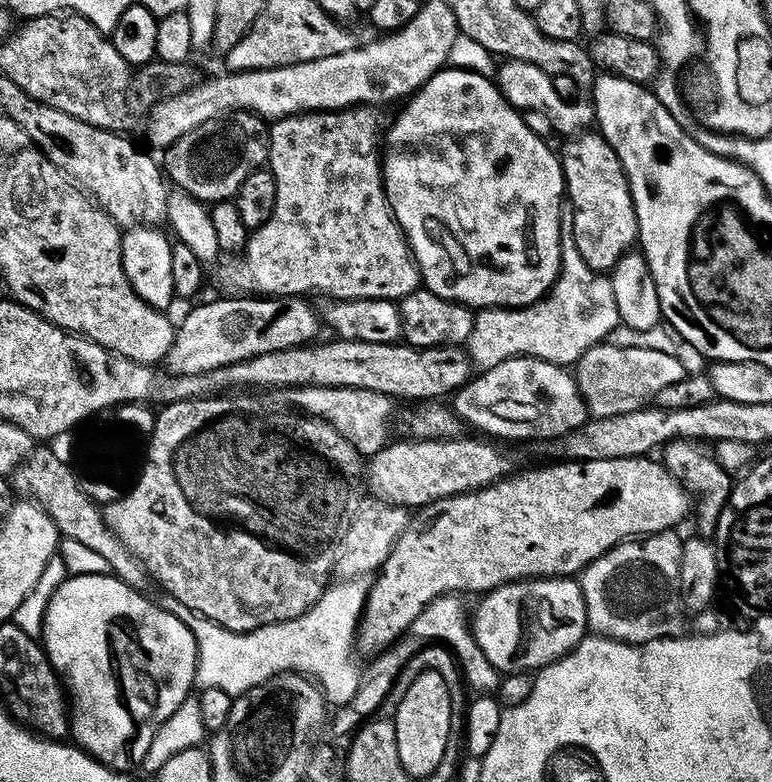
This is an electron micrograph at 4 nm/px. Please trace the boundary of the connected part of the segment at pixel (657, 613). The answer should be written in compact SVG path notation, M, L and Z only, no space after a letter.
M676 530L659 532L657 536L619 544L580 573L578 579L588 611L588 627L593 633L597 632L608 640L617 640L621 646L649 644L666 639L670 629L690 622L688 608L684 605L686 593L682 584L682 558L686 540L680 534Z

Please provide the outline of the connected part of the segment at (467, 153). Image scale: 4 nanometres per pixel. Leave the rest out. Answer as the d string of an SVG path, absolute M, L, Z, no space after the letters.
M449 71L435 73L429 83L411 97L407 103L408 109L397 118L396 125L387 129L386 151L382 159L388 201L400 229L404 231L404 237L408 239L412 255L416 257L420 278L427 291L443 300L465 304L473 310L529 308L543 300L562 275L564 236L566 240L566 185L561 157L552 153L551 146L523 120L525 117L513 108L491 79L474 72Z

